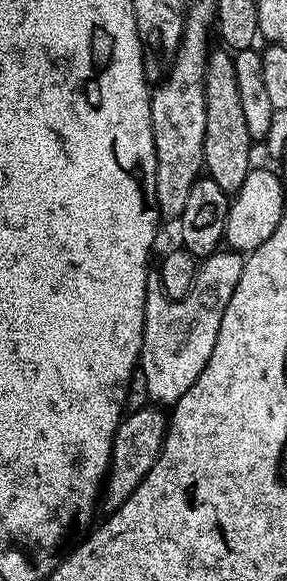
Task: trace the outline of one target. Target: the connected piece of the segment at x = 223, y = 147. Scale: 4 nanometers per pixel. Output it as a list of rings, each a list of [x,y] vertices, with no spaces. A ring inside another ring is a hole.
[[[212,49],[207,55],[205,68],[205,152],[203,165],[206,177],[213,179],[228,196],[233,196],[245,184],[245,176],[253,169],[251,162],[251,146],[253,139],[249,136],[249,127],[245,124],[245,116],[241,109],[241,96],[237,92],[237,72],[233,68],[234,57],[226,49]]]

